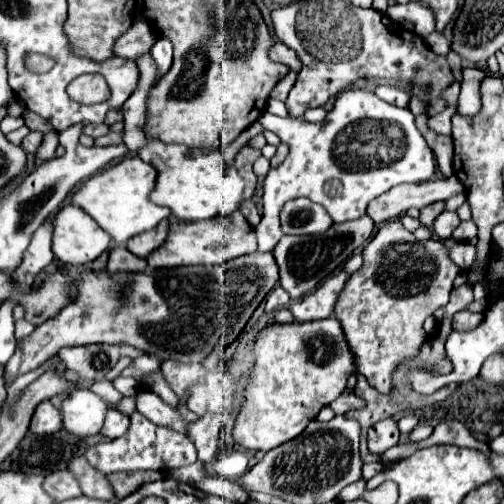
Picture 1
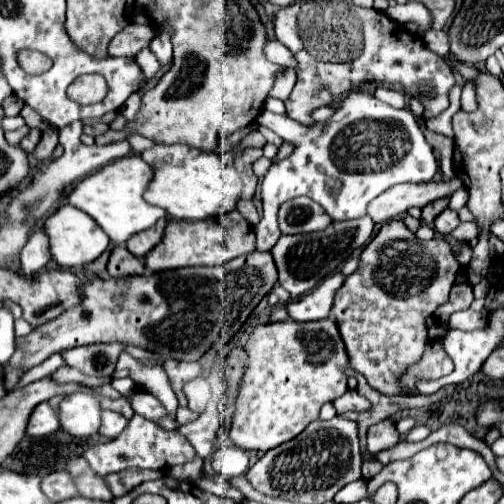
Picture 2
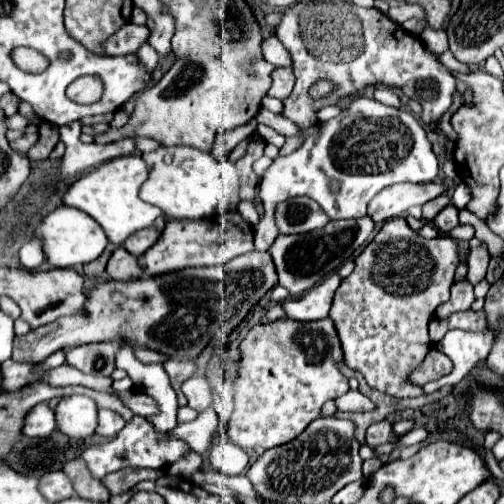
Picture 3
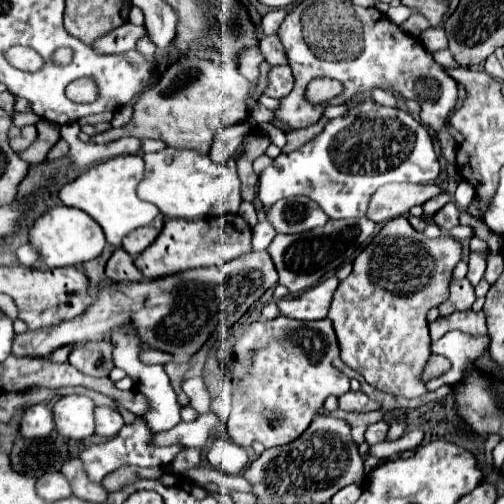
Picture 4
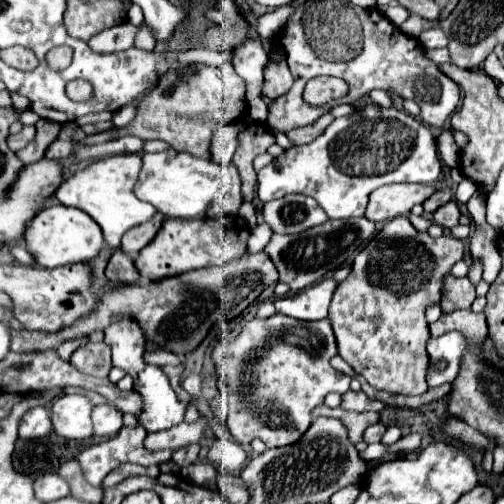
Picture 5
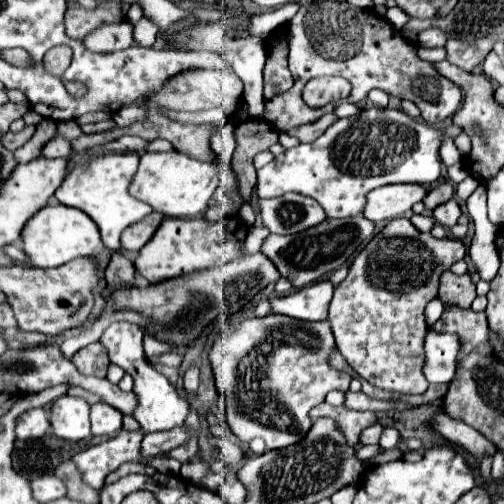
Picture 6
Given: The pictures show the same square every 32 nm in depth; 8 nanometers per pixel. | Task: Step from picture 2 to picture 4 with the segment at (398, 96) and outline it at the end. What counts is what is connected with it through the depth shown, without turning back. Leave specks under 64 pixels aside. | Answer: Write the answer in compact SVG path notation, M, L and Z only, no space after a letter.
M382 88L372 90L372 100L378 104L384 104L384 106L396 106L396 98L390 90L382 90Z

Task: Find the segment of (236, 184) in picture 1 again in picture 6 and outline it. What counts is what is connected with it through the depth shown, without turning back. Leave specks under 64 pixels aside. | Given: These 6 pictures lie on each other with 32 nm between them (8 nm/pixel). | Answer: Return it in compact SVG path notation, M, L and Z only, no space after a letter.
M144 152L138 164L138 172L130 184L132 196L152 206L154 212L160 212L170 218L192 218L204 214L206 206L222 186L222 178L214 162L200 162L182 152Z

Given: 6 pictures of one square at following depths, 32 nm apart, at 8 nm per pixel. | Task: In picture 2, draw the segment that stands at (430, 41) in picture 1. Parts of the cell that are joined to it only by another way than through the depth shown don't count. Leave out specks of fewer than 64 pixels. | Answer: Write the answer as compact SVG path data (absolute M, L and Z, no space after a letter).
M426 30L424 34L422 34L422 40L424 40L424 44L428 44L428 48L432 50L432 52L436 52L436 54L440 54L440 56L444 56L450 48L448 48L448 36L446 36L446 32L442 32L442 30Z

